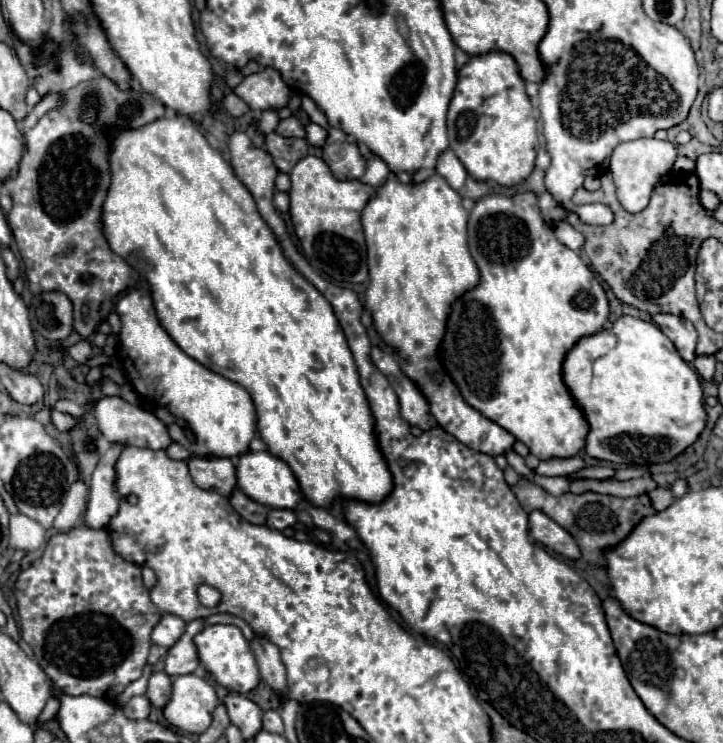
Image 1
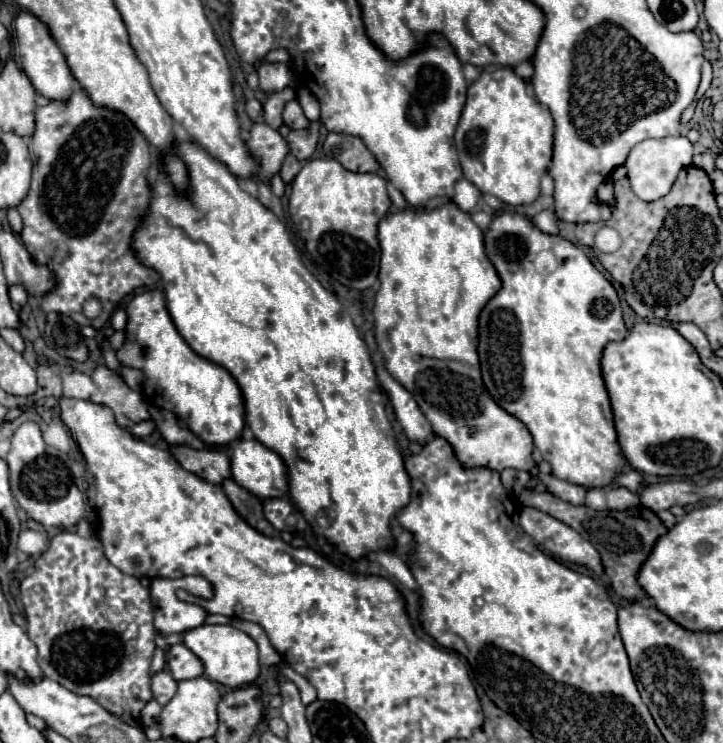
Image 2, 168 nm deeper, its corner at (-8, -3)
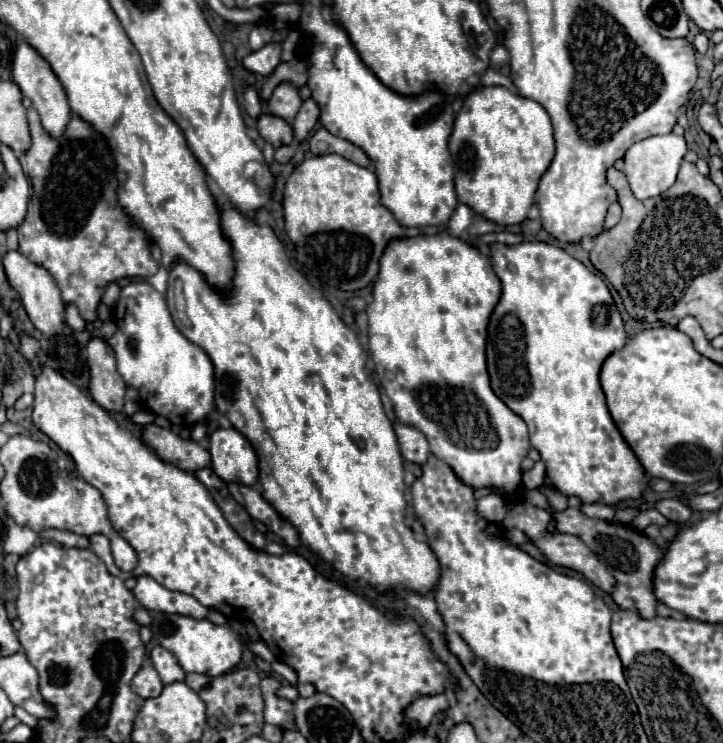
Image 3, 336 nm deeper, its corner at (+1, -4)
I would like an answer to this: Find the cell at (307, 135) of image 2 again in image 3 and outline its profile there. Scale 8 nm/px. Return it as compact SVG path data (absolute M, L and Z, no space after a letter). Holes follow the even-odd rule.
M310 98L306 102L302 102L302 108L300 112L296 114L296 118L292 120L292 130L294 130L294 138L296 142L304 142L306 136L310 134L310 130L314 128L316 120L320 116L320 110L318 110L318 104Z

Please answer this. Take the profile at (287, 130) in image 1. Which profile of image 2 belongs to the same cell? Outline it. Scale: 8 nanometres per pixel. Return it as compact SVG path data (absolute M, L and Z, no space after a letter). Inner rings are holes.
M297 99L289 101L283 109L283 121L285 125L289 125L291 129L305 129L309 125L309 119L303 115L303 109L299 105Z

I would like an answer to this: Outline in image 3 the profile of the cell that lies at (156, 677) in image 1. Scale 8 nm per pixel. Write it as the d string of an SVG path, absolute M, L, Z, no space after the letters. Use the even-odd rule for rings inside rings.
M152 666L140 668L140 672L132 680L132 692L136 692L138 696L142 696L144 700L160 696L162 688L164 688L164 684L162 684L158 672Z

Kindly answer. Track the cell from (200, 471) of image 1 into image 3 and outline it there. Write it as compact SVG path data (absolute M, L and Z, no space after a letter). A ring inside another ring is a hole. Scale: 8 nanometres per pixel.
M148 424L142 438L164 462L174 464L180 470L196 472L210 466L210 452L204 446L192 440L182 440L166 428Z

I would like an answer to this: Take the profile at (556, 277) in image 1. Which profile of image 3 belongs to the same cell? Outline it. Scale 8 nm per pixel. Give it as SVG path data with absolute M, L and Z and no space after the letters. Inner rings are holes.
M494 242L494 244L490 244L490 260L492 260L492 268L494 268L496 276L502 282L502 296L500 296L500 300L498 300L492 316L490 316L490 324L488 324L486 364L488 364L490 384L492 384L494 394L514 414L518 414L526 422L526 426L530 430L530 444L532 444L532 448L536 448L540 452L542 462L546 464L546 476L548 476L548 480L552 480L552 484L556 486L556 490L560 490L566 496L578 496L584 504L592 504L592 502L616 504L616 502L626 500L626 498L640 498L642 496L642 490L644 490L644 470L640 468L640 462L636 460L634 452L628 448L628 444L624 444L624 438L620 436L616 424L612 422L610 412L606 408L604 392L602 392L600 380L598 380L600 366L606 360L606 356L626 344L626 332L624 332L622 316L620 316L618 308L614 306L614 300L610 296L608 286L604 284L604 280L600 276L596 276L594 272L590 272L580 260L572 258L562 248L558 248L554 244L546 244L546 242L520 242L520 244L514 244L514 246Z

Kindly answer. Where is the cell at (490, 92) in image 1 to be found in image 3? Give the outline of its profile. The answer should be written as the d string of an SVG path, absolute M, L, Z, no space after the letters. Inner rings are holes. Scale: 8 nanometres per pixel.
M504 86L478 88L464 98L464 106L456 116L448 146L452 152L454 164L460 164L460 166L454 166L456 168L454 184L456 184L458 202L470 206L480 216L494 220L502 226L518 224L526 220L528 208L534 202L538 180L546 172L554 156L554 136L552 136L550 116L548 112L544 112L540 104L524 96L516 96Z

